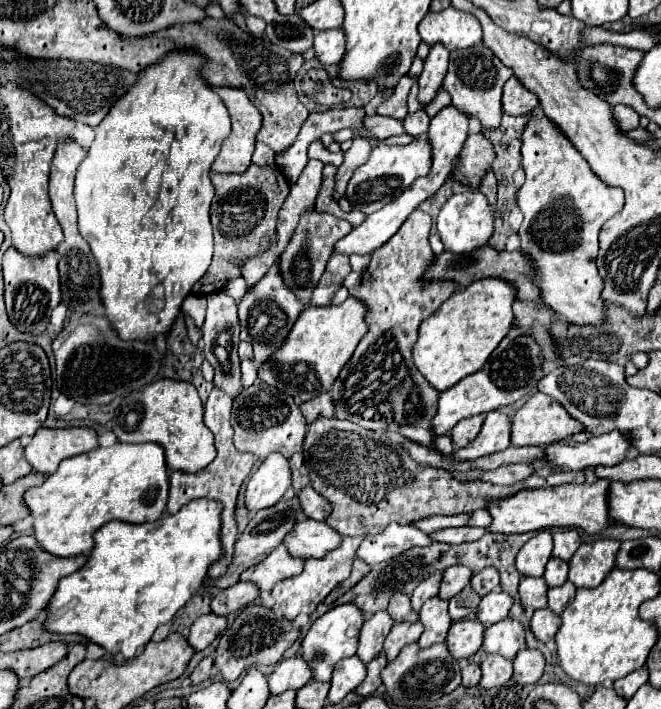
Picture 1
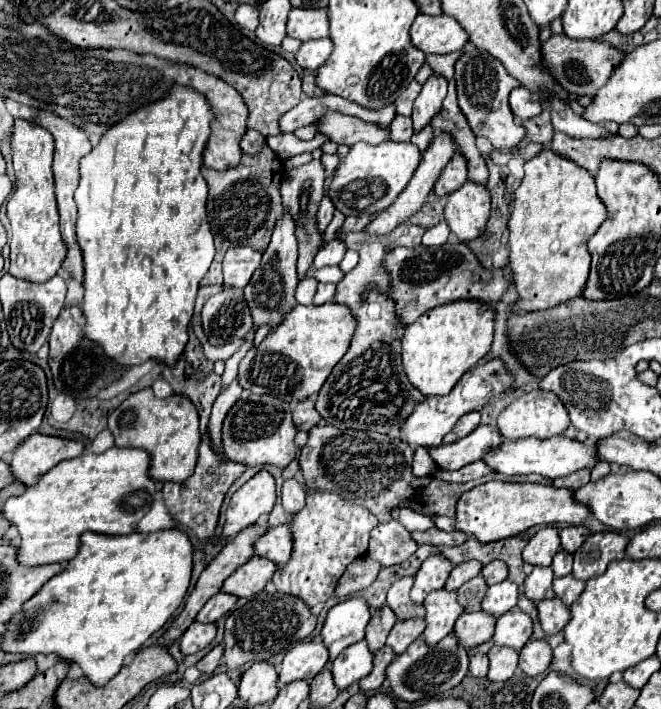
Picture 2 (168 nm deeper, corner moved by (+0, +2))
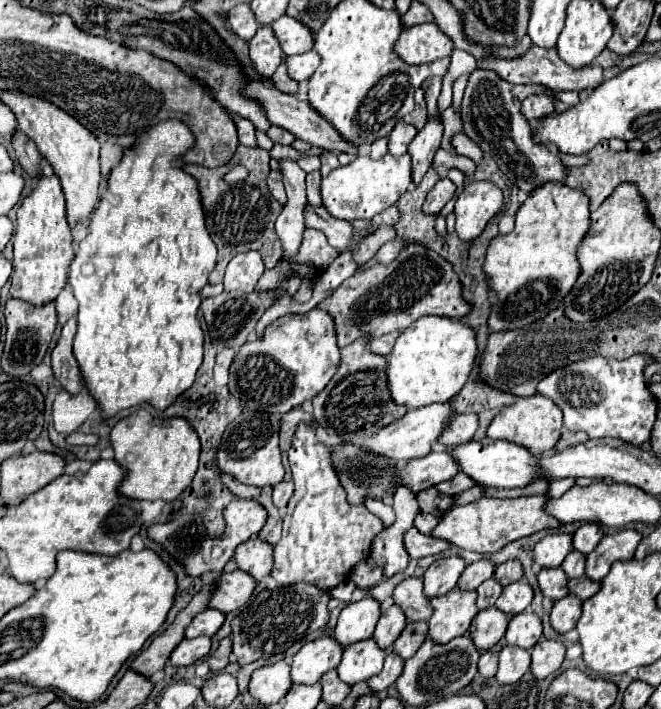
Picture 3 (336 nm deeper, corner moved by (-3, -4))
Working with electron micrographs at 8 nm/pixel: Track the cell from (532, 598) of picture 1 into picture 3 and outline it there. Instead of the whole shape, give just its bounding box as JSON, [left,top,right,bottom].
[538,568,570,600]

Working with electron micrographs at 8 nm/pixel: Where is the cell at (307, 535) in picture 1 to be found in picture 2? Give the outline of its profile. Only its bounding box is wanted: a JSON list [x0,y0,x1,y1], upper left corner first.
[255,524,293,564]

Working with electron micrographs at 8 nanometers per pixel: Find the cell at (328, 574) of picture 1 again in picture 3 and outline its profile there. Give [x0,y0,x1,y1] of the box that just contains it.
[270,424,384,590]

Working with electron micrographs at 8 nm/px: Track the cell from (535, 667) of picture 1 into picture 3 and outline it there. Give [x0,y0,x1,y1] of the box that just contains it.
[532,640,566,678]

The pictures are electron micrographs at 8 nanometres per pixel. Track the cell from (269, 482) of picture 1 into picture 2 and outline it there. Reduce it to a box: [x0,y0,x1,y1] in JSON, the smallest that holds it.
[223,470,277,536]

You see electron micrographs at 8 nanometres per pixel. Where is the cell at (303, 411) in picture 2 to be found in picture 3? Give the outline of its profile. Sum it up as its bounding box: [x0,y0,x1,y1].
[280,408,312,452]

